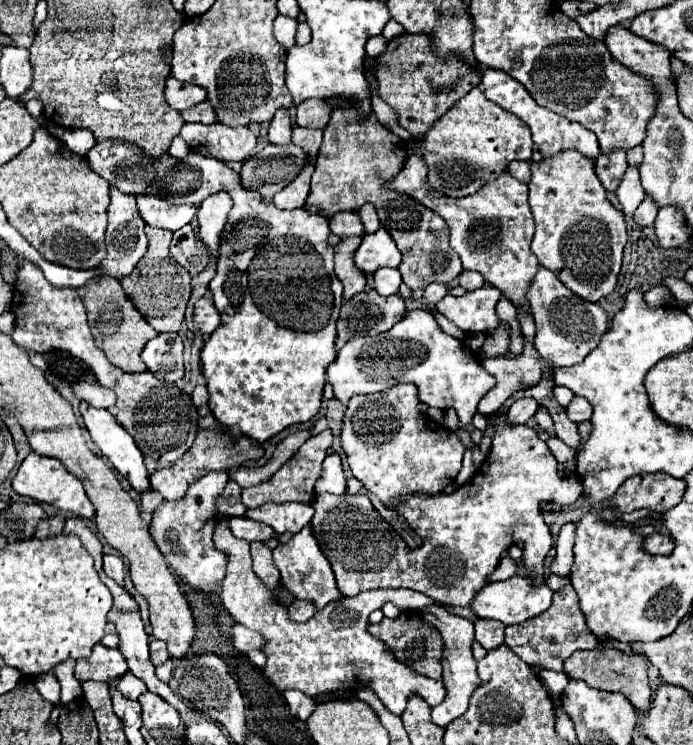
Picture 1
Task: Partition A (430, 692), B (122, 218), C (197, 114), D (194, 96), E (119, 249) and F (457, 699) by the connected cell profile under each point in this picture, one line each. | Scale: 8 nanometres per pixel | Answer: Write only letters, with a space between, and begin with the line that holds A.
A
B E
C
D
F

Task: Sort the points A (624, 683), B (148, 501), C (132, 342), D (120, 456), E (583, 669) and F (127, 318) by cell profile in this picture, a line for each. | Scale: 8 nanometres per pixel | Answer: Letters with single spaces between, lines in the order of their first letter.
A E
B
C F
D

